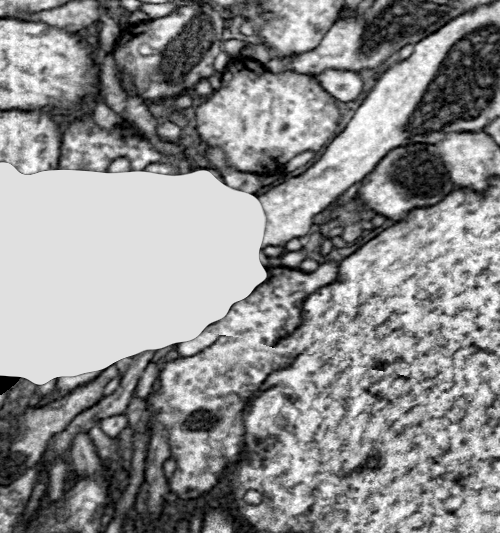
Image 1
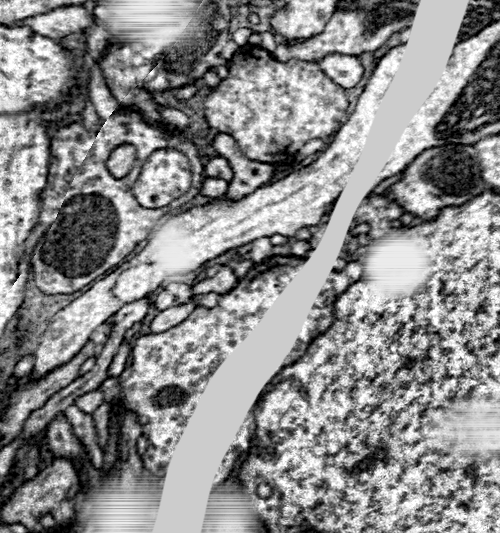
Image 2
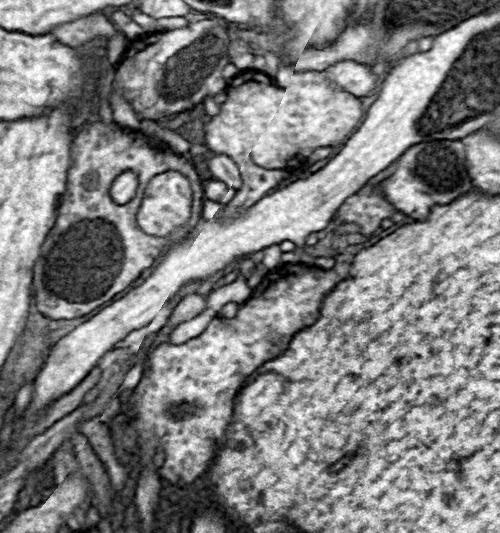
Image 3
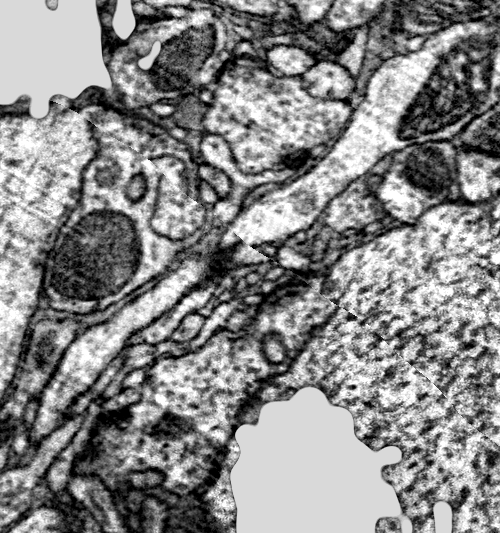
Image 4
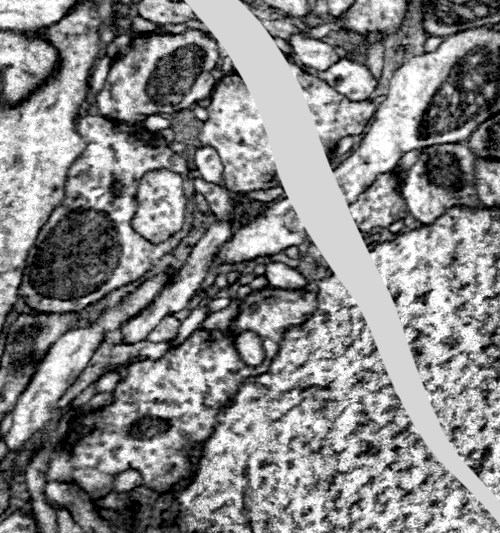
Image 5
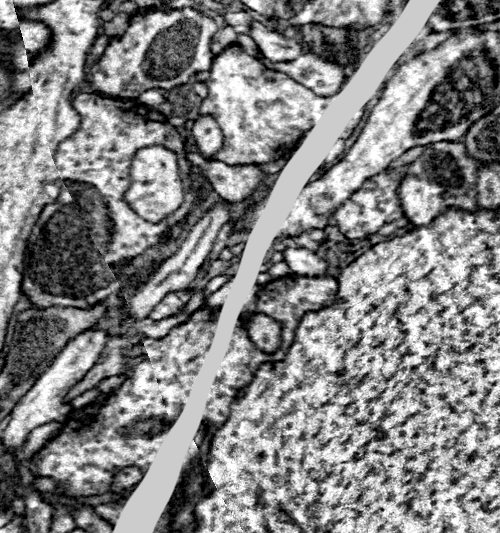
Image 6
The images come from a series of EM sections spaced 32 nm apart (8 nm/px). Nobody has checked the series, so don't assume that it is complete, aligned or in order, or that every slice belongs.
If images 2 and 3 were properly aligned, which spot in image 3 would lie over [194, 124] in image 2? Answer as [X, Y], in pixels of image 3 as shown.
[194, 149]

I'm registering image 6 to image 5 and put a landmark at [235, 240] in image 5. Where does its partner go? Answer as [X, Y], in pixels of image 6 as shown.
[238, 215]

